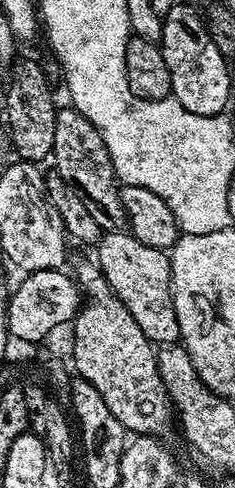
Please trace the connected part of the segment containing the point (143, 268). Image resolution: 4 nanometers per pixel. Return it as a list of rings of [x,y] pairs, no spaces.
[[[111,231],[102,234],[100,243],[96,244],[96,258],[100,266],[107,269],[109,284],[113,292],[121,298],[123,305],[135,317],[140,327],[147,328],[148,334],[157,337],[165,335],[177,325],[177,314],[173,308],[173,279],[169,276],[166,264],[157,263],[153,271],[155,252],[153,248],[143,245],[139,240],[125,231]]]

